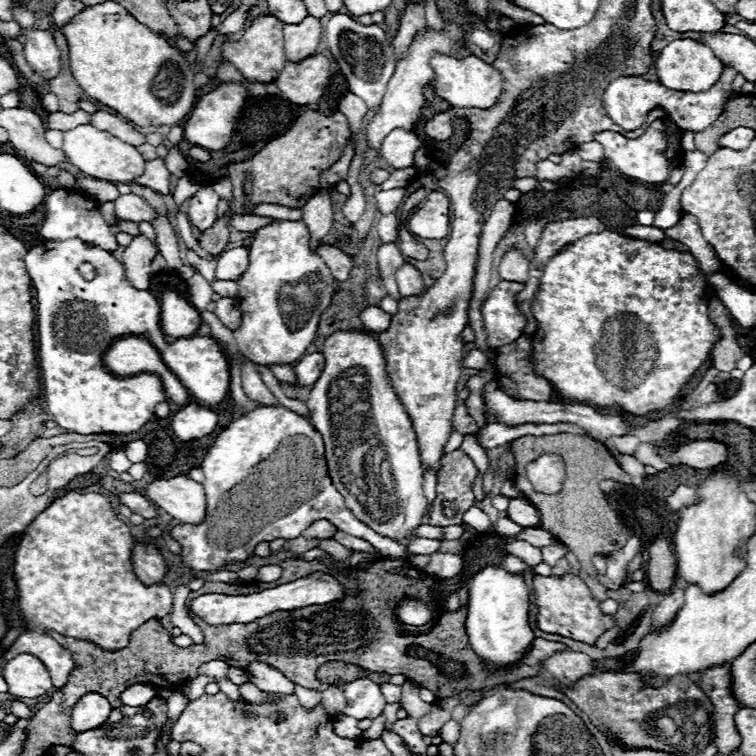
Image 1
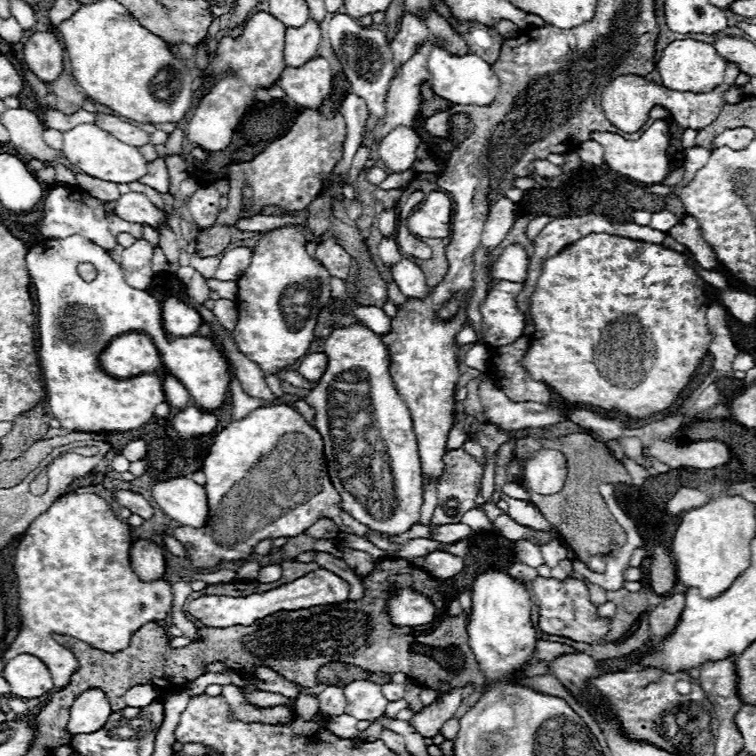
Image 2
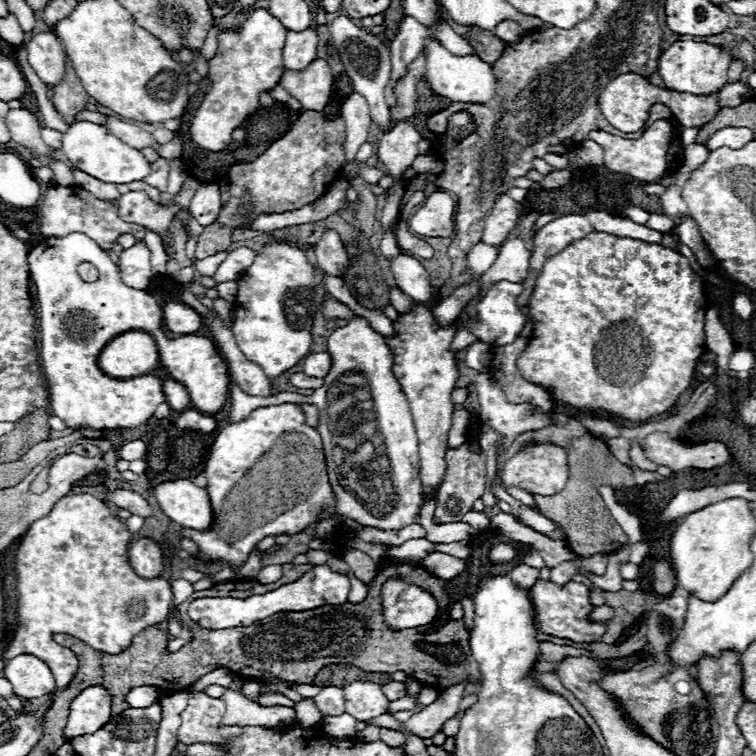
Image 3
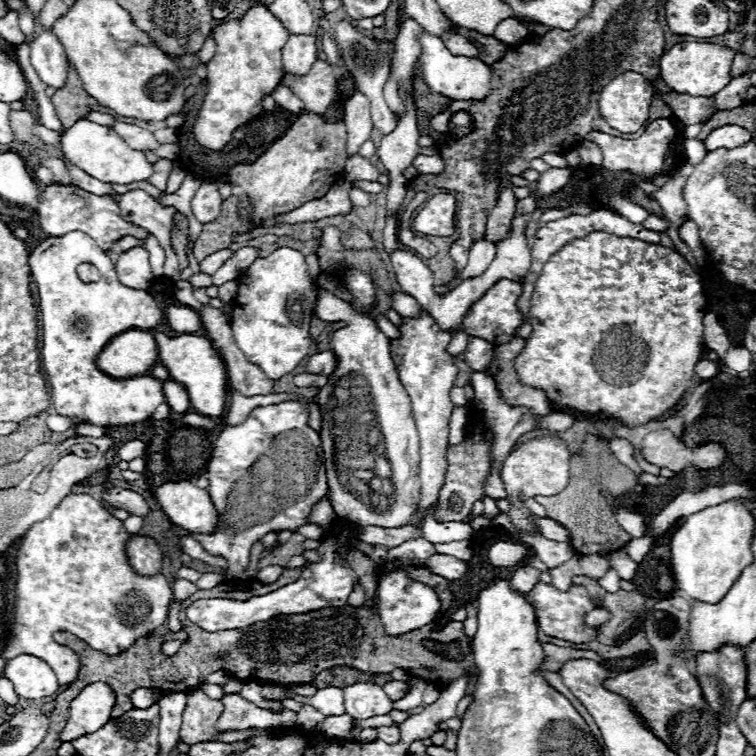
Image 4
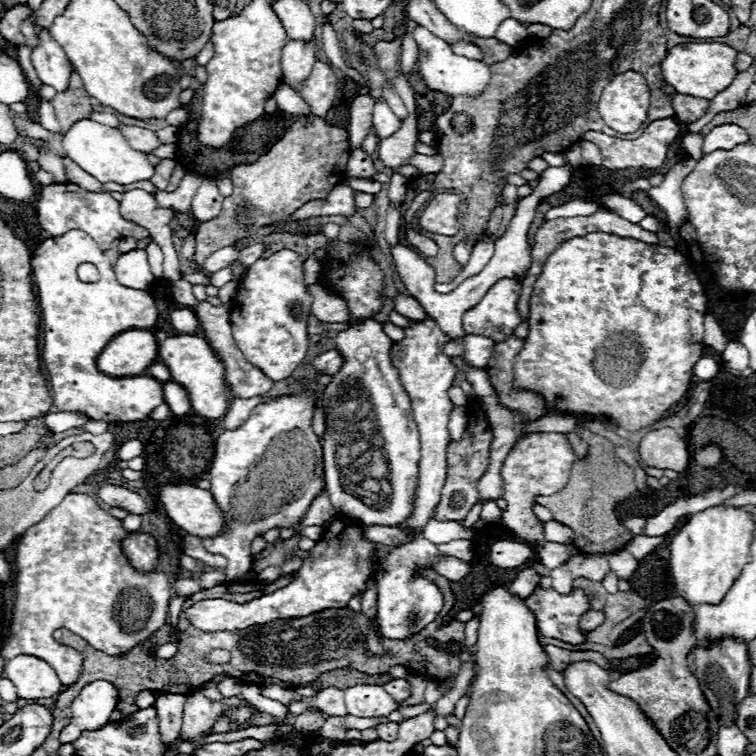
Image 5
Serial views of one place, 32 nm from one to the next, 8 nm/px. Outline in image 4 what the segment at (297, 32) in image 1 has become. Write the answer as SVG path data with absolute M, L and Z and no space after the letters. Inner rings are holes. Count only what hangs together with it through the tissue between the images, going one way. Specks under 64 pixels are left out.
M288 34L286 46L282 48L282 66L284 72L292 74L306 74L314 60L318 60L318 46L316 46L316 36L314 34Z

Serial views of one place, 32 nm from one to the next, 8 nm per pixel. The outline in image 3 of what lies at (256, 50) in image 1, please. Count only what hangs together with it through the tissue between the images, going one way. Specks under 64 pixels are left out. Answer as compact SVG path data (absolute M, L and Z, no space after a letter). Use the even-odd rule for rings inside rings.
M262 8L248 12L240 32L226 30L218 36L218 52L208 62L208 78L212 80L212 88L208 90L204 100L200 102L196 114L190 122L190 140L192 142L196 142L200 148L212 150L212 152L218 152L230 144L234 128L238 128L252 112L256 112L260 108L258 92L272 90L278 84L278 80L284 72L284 62L282 62L284 42L286 42L286 28L282 26L282 22L278 18L274 18L270 12L266 12Z

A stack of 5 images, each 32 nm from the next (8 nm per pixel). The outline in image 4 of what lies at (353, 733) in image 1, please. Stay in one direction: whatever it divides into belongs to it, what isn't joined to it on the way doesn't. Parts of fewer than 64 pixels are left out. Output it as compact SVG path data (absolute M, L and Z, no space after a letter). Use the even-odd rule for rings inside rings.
M342 714L342 716L326 716L322 726L320 726L320 732L328 738L346 738L350 732L354 730L352 726L352 718L348 714Z

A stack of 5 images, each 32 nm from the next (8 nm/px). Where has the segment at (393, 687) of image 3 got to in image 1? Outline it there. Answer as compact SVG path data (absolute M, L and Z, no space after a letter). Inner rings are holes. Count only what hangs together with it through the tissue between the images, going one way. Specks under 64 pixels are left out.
M382 684L382 686L380 686L380 692L382 692L382 696L386 698L388 704L396 704L396 702L400 702L400 698L402 698L402 686Z

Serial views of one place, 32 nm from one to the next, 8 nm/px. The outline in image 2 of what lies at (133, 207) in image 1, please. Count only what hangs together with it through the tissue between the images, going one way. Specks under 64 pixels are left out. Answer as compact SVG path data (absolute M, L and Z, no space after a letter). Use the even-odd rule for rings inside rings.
M128 192L128 194L120 196L114 204L116 204L116 216L122 220L128 220L128 222L156 226L160 220L168 218L168 214L160 212L156 206L152 206L144 194Z

